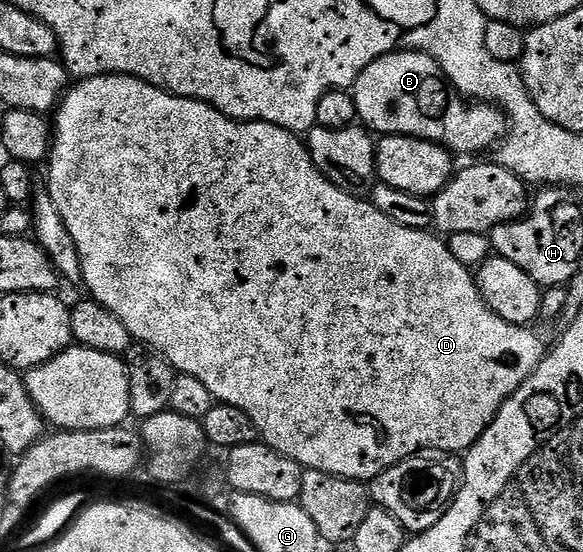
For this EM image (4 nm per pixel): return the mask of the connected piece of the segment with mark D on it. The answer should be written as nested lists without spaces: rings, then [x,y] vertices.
[[[86,76],[77,79],[69,87],[54,109],[52,151],[46,161],[47,168],[46,183],[50,190],[50,198],[54,198],[58,210],[62,213],[62,222],[66,222],[67,228],[70,229],[70,235],[74,238],[74,246],[78,246],[78,254],[82,258],[82,274],[84,275],[82,284],[83,287],[86,286],[92,291],[89,292],[91,299],[106,306],[106,310],[110,310],[110,314],[118,314],[118,318],[122,318],[122,326],[126,326],[126,330],[130,330],[133,341],[151,348],[154,352],[159,352],[161,356],[172,363],[172,367],[179,375],[198,378],[198,382],[202,382],[202,386],[206,386],[206,390],[210,390],[210,394],[217,402],[238,406],[238,410],[250,414],[254,426],[258,426],[260,431],[260,440],[275,452],[281,452],[286,458],[294,458],[294,462],[298,462],[305,470],[334,474],[347,480],[371,482],[377,476],[381,476],[387,468],[393,468],[398,462],[405,460],[407,456],[427,452],[432,454],[467,453],[468,449],[478,442],[481,434],[492,425],[492,420],[500,413],[501,406],[526,383],[534,369],[540,365],[541,360],[550,351],[550,340],[548,344],[544,333],[536,333],[535,327],[532,326],[506,322],[502,318],[498,318],[498,314],[494,314],[494,310],[490,310],[490,306],[486,306],[476,285],[475,275],[466,266],[462,266],[462,262],[458,262],[458,258],[454,258],[454,254],[450,254],[447,243],[439,235],[422,228],[398,226],[398,222],[386,218],[386,214],[382,214],[382,210],[378,210],[372,205],[371,199],[352,196],[346,190],[334,186],[334,182],[327,180],[318,170],[318,166],[314,166],[312,155],[308,153],[307,143],[297,133],[287,132],[286,129],[274,126],[270,122],[232,120],[206,100],[174,96],[165,88],[159,88],[133,76]]]

